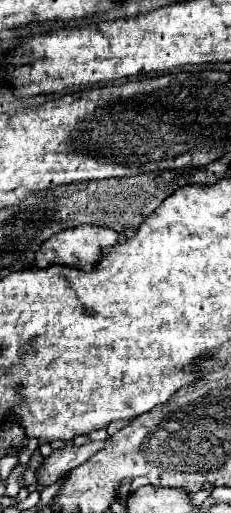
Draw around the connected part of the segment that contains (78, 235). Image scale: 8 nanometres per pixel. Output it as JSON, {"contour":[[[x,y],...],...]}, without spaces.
{"contour":[[[102,226],[68,228],[68,230],[62,230],[62,232],[54,234],[52,238],[48,238],[40,246],[40,250],[36,254],[36,266],[38,268],[48,268],[52,264],[64,264],[64,266],[72,266],[72,268],[80,268],[84,272],[90,272],[102,260],[102,250],[108,248],[108,246],[116,246],[122,240],[124,240],[124,234],[120,234],[112,228],[102,228]]]}

